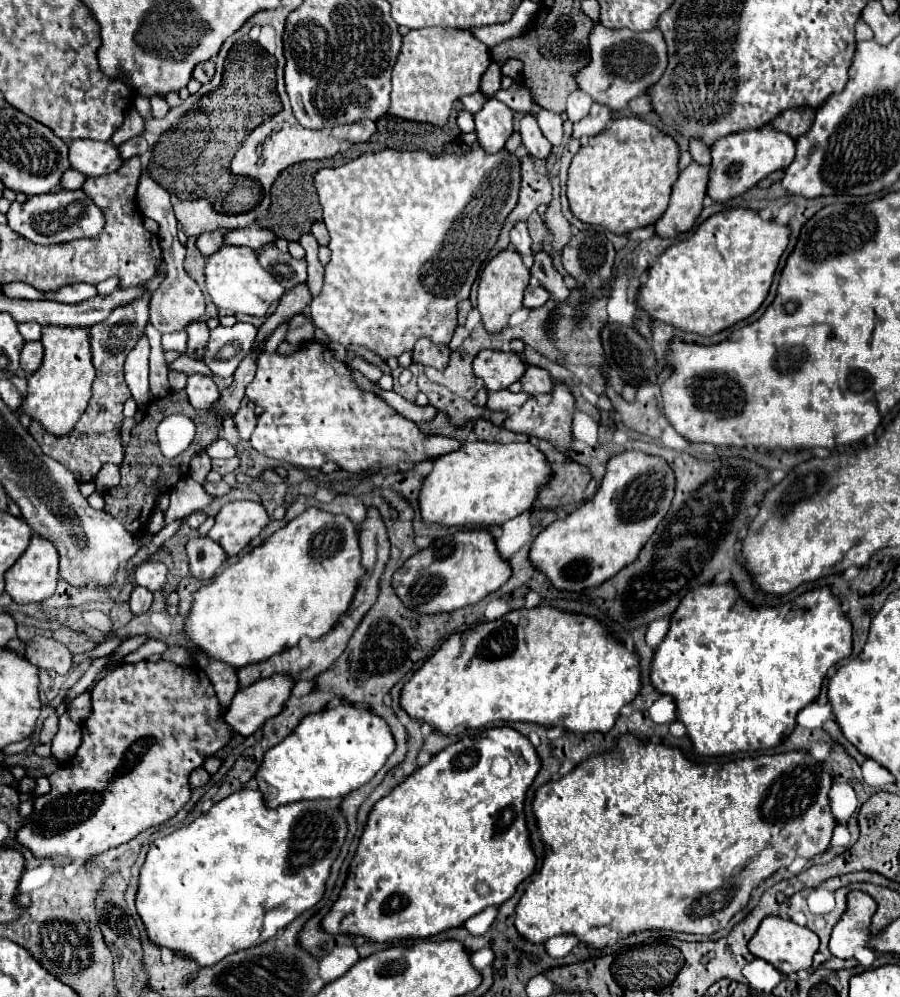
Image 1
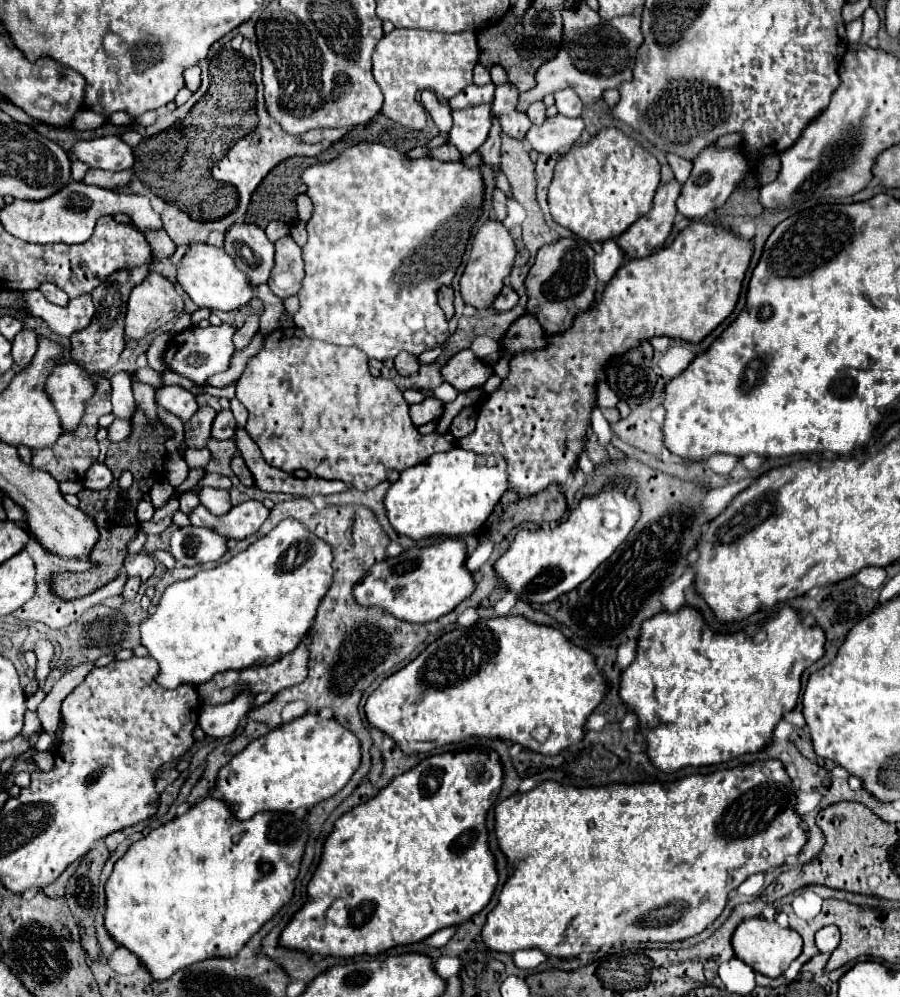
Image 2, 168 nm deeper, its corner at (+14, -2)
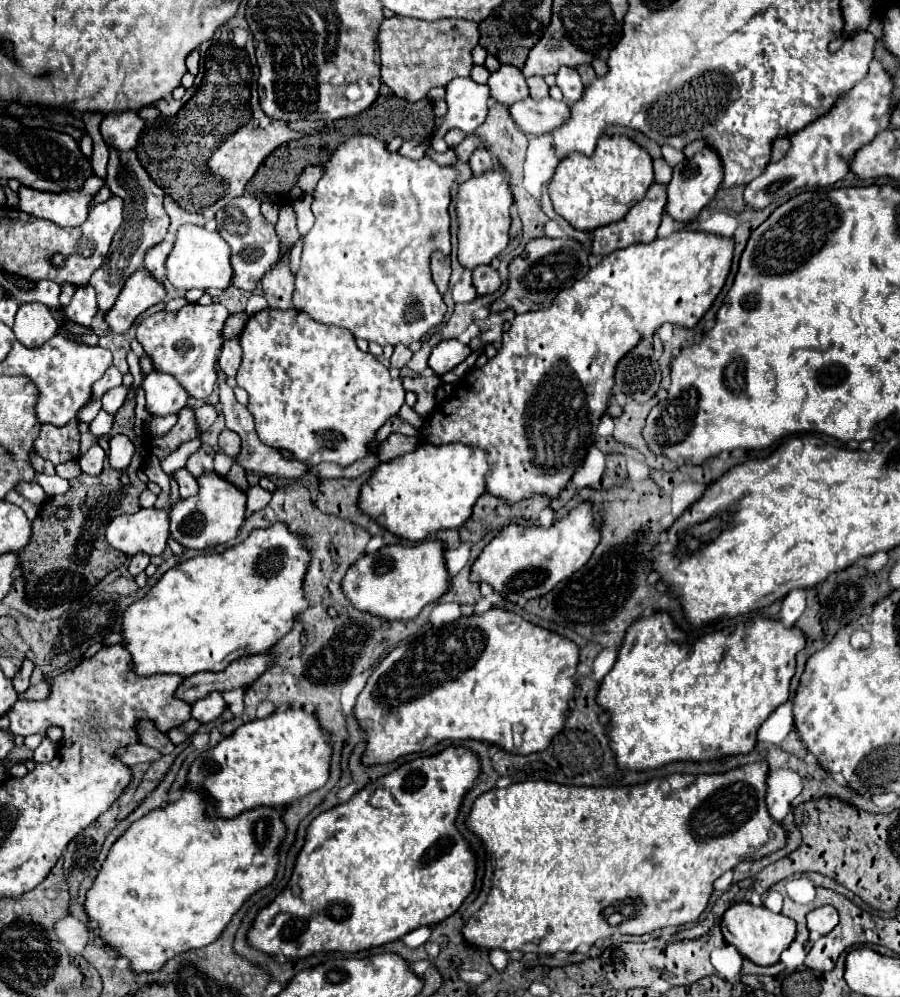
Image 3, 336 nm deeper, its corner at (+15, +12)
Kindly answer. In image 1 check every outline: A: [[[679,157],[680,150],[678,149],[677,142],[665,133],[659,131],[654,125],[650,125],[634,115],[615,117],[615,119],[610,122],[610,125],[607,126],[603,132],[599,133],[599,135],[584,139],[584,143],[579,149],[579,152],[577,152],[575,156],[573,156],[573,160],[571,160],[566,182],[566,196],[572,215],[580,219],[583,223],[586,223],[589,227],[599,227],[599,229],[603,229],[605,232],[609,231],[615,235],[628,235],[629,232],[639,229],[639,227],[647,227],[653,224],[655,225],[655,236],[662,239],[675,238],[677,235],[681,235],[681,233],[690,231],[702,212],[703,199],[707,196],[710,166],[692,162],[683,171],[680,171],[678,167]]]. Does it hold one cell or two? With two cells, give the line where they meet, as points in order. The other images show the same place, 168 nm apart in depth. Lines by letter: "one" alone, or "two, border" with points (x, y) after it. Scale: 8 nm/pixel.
A: two, border (680, 171), (672, 184), (668, 205), (654, 224)

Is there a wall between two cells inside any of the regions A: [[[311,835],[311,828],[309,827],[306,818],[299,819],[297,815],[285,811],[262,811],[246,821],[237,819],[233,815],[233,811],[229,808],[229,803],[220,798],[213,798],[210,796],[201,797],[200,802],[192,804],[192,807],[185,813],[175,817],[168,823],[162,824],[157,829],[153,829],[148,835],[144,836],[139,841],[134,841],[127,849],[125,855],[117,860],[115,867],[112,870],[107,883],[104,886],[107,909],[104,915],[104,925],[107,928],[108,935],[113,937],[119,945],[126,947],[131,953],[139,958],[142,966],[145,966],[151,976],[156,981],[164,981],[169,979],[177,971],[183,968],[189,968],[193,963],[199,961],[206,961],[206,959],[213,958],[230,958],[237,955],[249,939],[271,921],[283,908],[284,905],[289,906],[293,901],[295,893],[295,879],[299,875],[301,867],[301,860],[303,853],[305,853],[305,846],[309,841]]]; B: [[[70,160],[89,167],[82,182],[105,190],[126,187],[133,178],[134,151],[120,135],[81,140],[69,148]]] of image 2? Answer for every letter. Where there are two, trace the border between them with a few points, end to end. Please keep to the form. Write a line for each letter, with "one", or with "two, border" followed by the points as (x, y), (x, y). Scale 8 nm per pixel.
A: one
B: two, border (89, 168), (110, 171), (123, 170), (125, 168), (131, 169)

